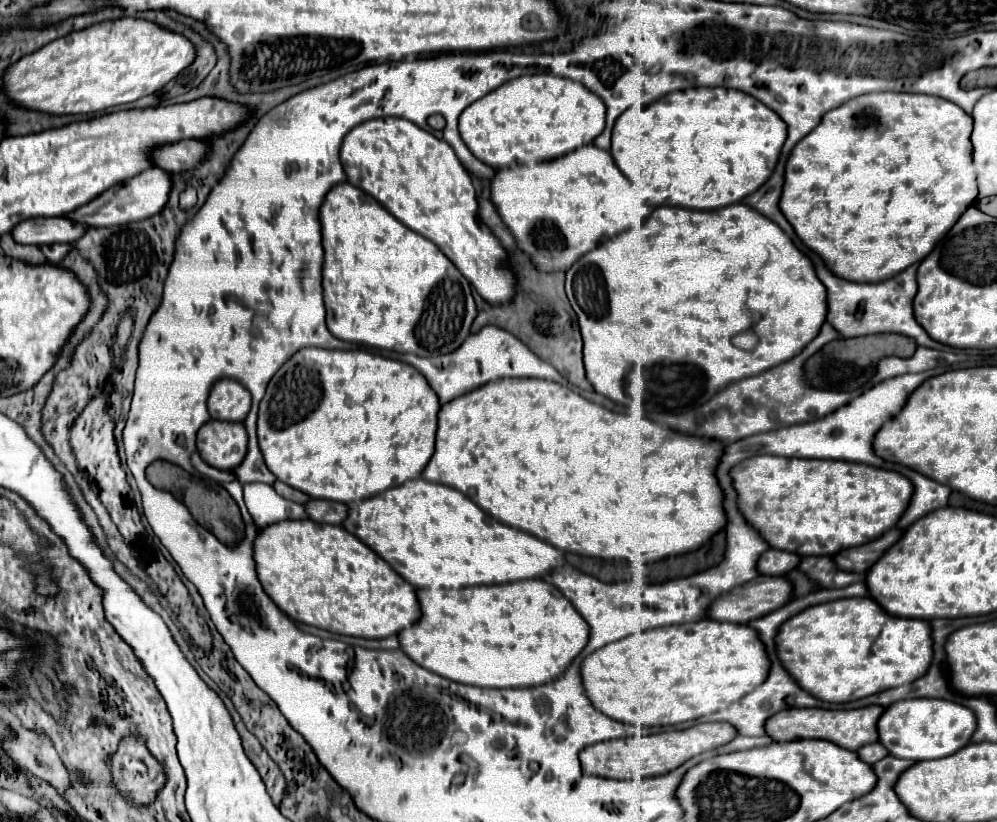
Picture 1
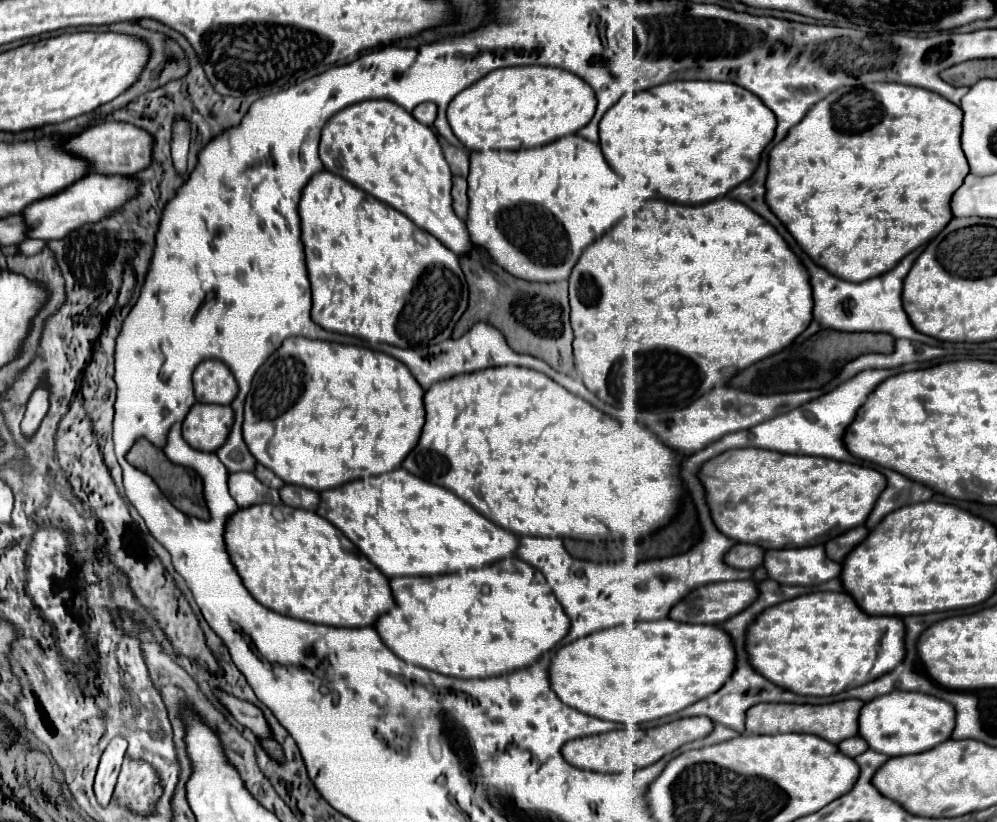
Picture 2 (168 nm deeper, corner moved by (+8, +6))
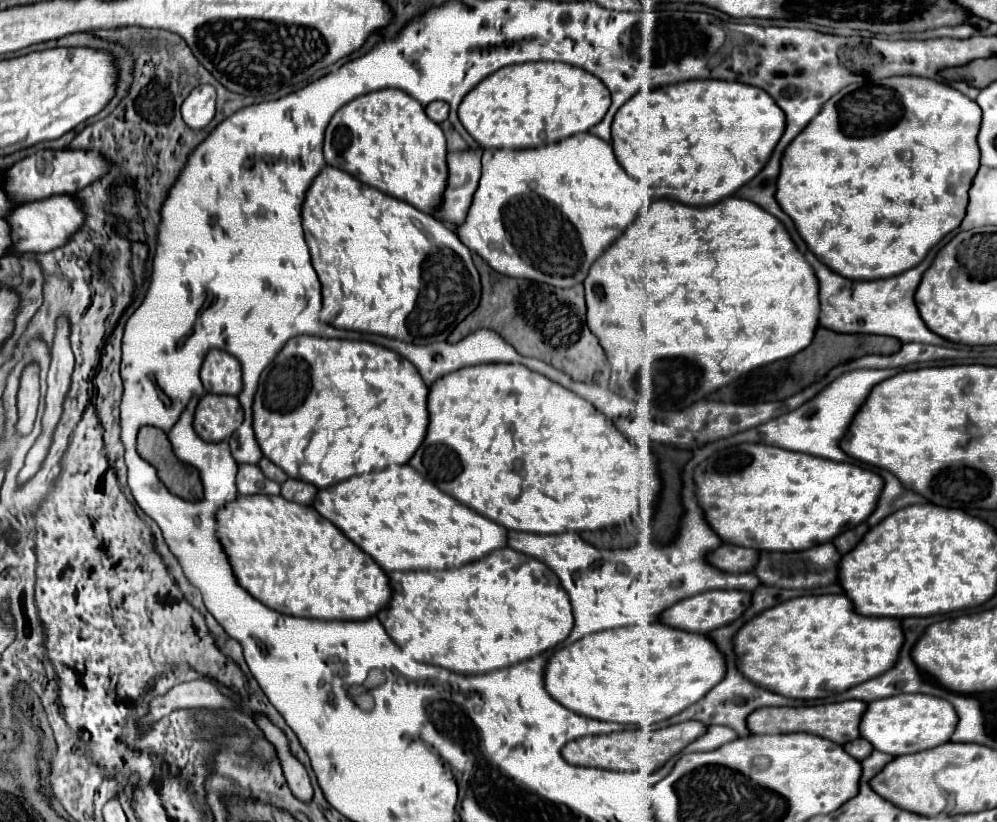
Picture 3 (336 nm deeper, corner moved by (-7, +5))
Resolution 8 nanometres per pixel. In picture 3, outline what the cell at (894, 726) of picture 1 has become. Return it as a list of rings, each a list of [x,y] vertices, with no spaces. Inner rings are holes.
[[[901,693],[901,695],[871,701],[867,713],[863,713],[863,721],[859,723],[859,729],[861,729],[861,737],[871,741],[873,749],[899,757],[899,755],[917,753],[947,743],[951,739],[951,733],[955,731],[955,725],[957,725],[957,713],[949,701],[931,695],[921,695],[921,693],[917,695]]]

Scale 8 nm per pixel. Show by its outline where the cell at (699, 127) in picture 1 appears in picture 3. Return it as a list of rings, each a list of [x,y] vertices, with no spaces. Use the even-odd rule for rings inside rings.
[[[691,79],[639,91],[621,105],[611,125],[613,151],[625,173],[653,187],[655,197],[669,197],[685,205],[713,205],[749,183],[769,161],[785,129],[785,117],[771,95],[753,85],[721,79]]]

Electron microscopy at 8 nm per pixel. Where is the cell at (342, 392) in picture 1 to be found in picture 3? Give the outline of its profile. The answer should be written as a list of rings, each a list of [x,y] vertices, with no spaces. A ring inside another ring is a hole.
[[[297,335],[277,353],[261,373],[253,401],[253,429],[263,455],[289,477],[307,481],[317,489],[335,485],[351,475],[379,471],[387,465],[409,463],[425,439],[429,387],[405,357],[369,341],[325,339]]]

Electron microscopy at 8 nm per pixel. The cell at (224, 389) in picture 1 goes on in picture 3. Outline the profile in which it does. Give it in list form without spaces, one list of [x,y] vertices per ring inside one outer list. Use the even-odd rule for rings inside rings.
[[[211,349],[201,365],[201,381],[207,393],[237,395],[243,389],[241,363],[227,351]]]

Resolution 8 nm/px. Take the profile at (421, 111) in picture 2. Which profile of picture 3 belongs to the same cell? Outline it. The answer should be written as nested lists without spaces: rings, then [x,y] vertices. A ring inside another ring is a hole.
[[[435,101],[435,103],[431,103],[431,105],[425,107],[425,113],[435,123],[443,123],[447,119],[447,115],[449,115],[449,105],[445,101]]]

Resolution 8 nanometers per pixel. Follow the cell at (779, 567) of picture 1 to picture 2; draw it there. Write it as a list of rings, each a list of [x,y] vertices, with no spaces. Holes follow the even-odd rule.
[[[736,544],[726,554],[726,562],[732,564],[734,568],[754,570],[754,568],[762,566],[762,562],[764,562],[764,548],[756,548],[754,544]]]

